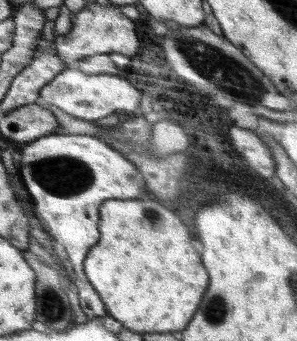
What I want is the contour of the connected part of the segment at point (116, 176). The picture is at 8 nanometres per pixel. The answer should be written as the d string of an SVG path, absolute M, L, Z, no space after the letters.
M51 134L46 137L47 139L38 139L25 149L23 169L21 169L23 175L20 175L25 179L22 184L31 195L37 214L48 223L50 234L65 247L70 256L76 275L72 283L77 287L81 310L88 320L105 318L109 316L105 301L99 295L99 291L93 287L93 283L87 279L87 273L85 273L85 261L89 257L89 251L101 241L101 231L99 231L101 221L97 219L100 219L101 209L109 199L137 199L147 191L148 183L143 172L134 163L131 163L126 155L102 139L97 139L93 135Z

